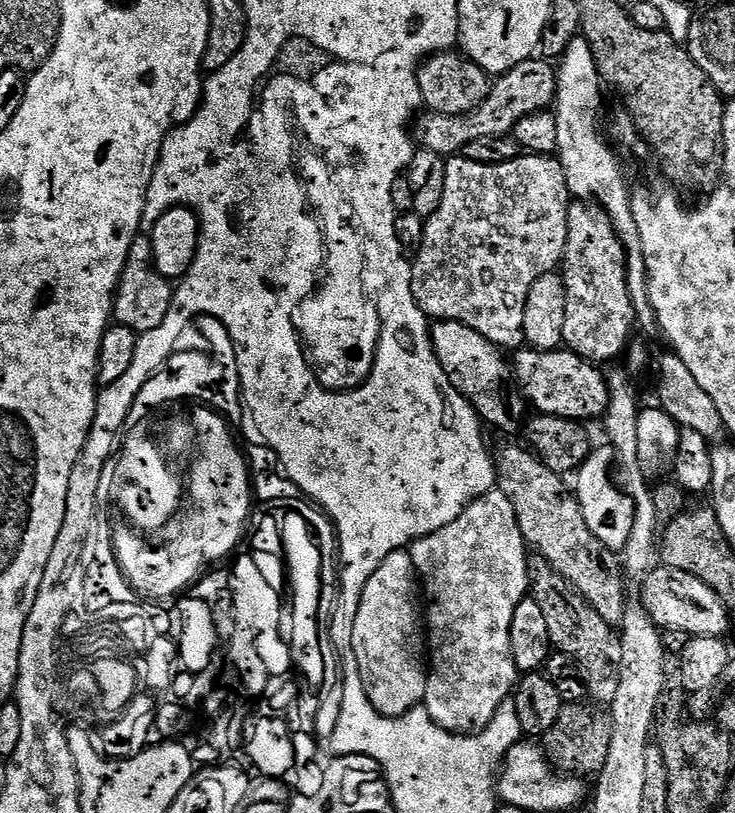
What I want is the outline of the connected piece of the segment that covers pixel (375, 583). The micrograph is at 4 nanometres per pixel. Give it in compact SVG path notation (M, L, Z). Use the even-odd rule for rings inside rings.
M411 551L390 554L366 584L360 609L351 625L356 639L354 653L360 664L365 690L372 704L384 716L404 716L412 708L421 707L430 696L430 664L426 659L426 616L422 611L422 585L416 574Z

